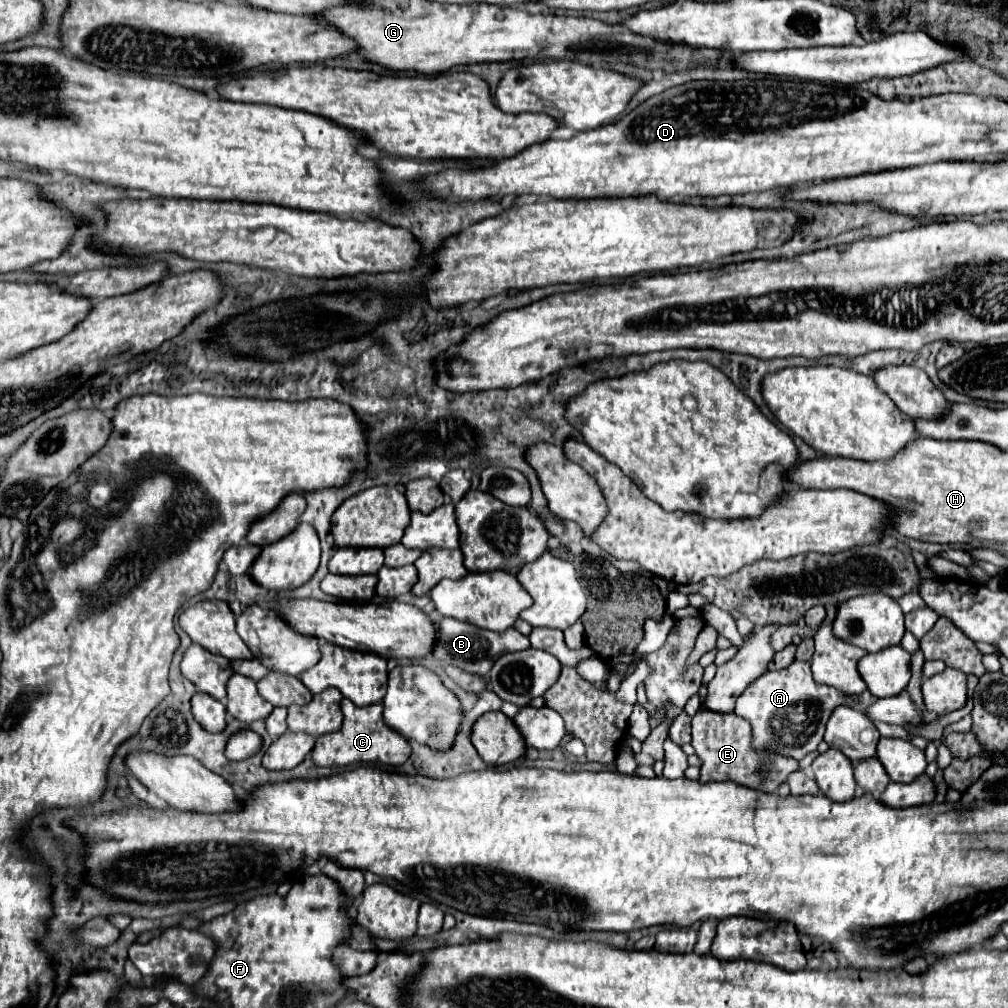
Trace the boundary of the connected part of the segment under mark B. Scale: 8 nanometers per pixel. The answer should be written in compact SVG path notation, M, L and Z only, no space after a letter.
M438 617L436 619L436 627L440 633L440 641L434 647L434 657L460 667L462 671L468 673L476 673L480 677L486 677L490 667L494 665L494 661L502 655L502 653L510 653L510 651L522 651L530 647L530 641L526 635L522 635L520 631L516 631L514 627L502 631L502 633L494 633L494 631L486 631L482 627L474 627L472 623L462 623L458 619L450 619L450 617Z

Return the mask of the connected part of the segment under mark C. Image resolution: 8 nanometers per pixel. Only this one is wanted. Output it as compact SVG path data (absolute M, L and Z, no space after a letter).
M342 699L342 713L344 713L344 725L340 731L320 735L316 737L316 745L312 749L312 759L318 767L346 767L346 765L360 765L360 763L372 763L372 765L402 765L410 757L412 749L408 741L398 735L396 731L390 731L390 727L382 721L382 703L358 707L350 699Z

